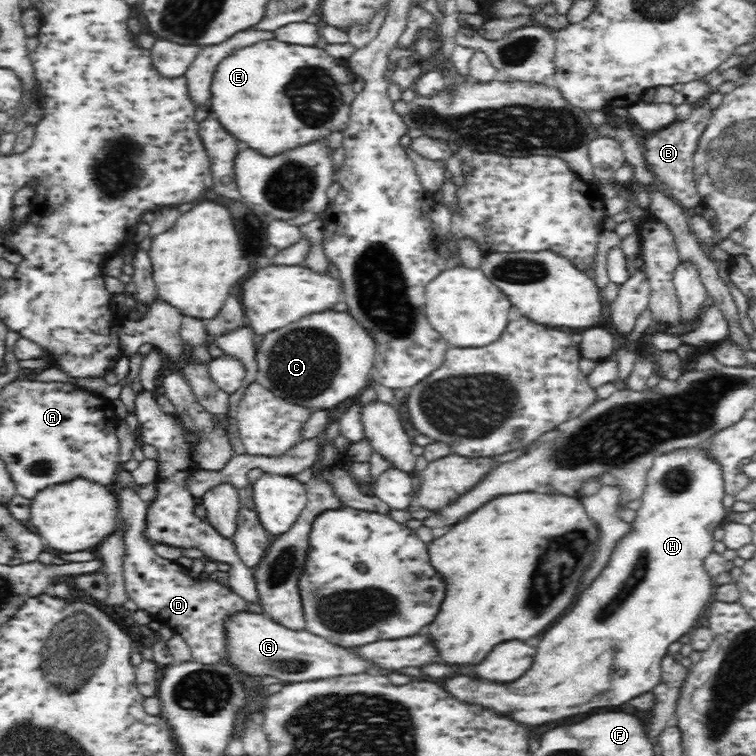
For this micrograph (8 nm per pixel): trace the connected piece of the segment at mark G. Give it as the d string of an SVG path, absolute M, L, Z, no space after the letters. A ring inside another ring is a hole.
M264 614L236 615L229 622L228 638L231 655L227 662L235 664L241 671L250 675L275 676L284 684L356 676L380 670L374 660L368 660L348 648L336 646L324 637L316 636L307 630L292 630Z

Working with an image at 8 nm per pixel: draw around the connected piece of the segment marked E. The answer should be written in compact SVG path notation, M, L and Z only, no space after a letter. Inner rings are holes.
M263 40L237 50L220 63L211 84L211 111L247 147L264 156L274 156L318 138L327 139L334 130L343 130L355 96L352 84L357 78L346 61L331 57L324 49Z

